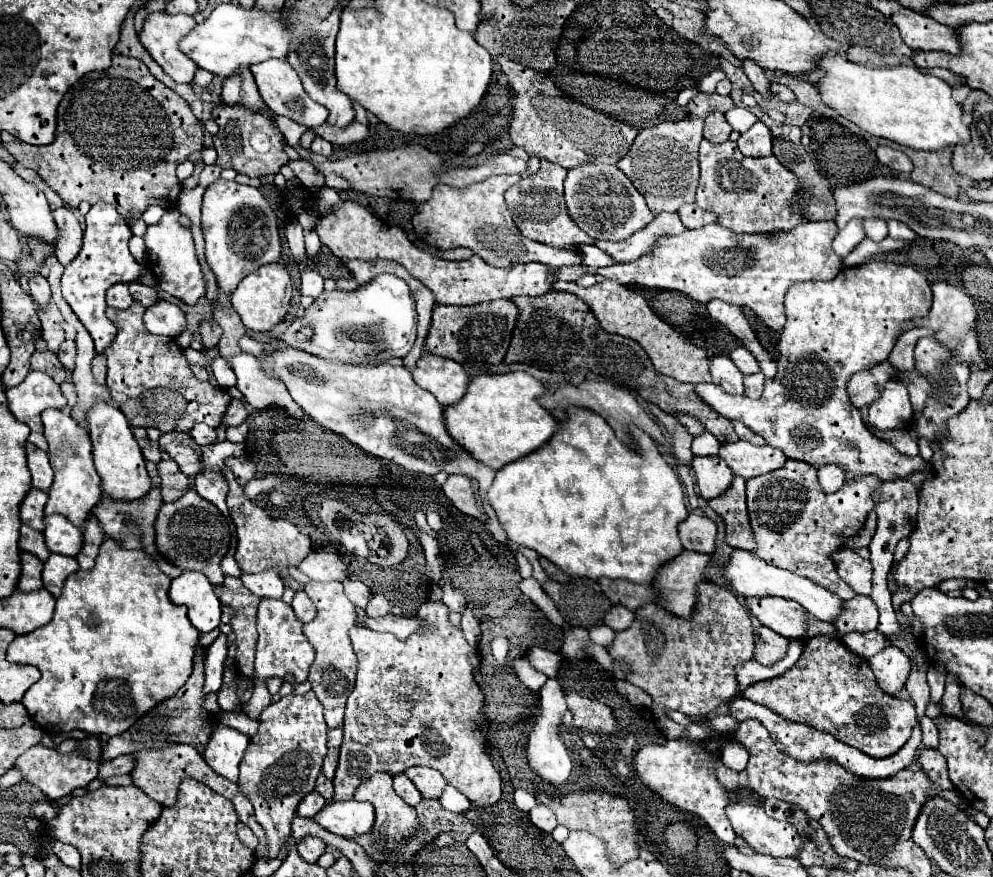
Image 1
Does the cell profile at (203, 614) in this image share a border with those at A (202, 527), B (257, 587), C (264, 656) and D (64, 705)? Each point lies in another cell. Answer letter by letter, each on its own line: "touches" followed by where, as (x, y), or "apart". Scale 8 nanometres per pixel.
A: touches (203, 575)
B: apart
C: apart
D: touches (184, 606)

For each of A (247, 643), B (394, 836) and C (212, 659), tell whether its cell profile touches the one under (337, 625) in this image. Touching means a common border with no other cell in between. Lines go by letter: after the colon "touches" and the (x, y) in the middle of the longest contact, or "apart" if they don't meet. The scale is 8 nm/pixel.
A: apart
B: apart
C: apart

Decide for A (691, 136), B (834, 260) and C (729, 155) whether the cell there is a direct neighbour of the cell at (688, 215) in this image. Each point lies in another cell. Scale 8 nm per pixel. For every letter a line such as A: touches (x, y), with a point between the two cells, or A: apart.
A: touches (684, 203)
B: touches (701, 226)
C: touches (707, 209)

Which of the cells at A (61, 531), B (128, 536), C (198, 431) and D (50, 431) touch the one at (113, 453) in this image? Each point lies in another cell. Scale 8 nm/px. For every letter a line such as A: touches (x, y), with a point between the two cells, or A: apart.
A: apart
B: touches (127, 499)
C: apart
D: touches (93, 461)

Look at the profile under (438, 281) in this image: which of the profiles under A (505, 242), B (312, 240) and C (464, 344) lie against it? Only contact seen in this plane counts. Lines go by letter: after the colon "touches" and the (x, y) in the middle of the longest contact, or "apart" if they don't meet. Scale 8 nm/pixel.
A: touches (489, 263)
B: touches (318, 237)
C: touches (473, 303)

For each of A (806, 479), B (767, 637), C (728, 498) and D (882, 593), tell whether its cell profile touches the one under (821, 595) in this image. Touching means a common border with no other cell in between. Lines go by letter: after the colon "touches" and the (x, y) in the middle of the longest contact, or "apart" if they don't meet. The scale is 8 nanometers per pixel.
A: touches (799, 575)
B: apart
C: touches (742, 549)
D: apart

